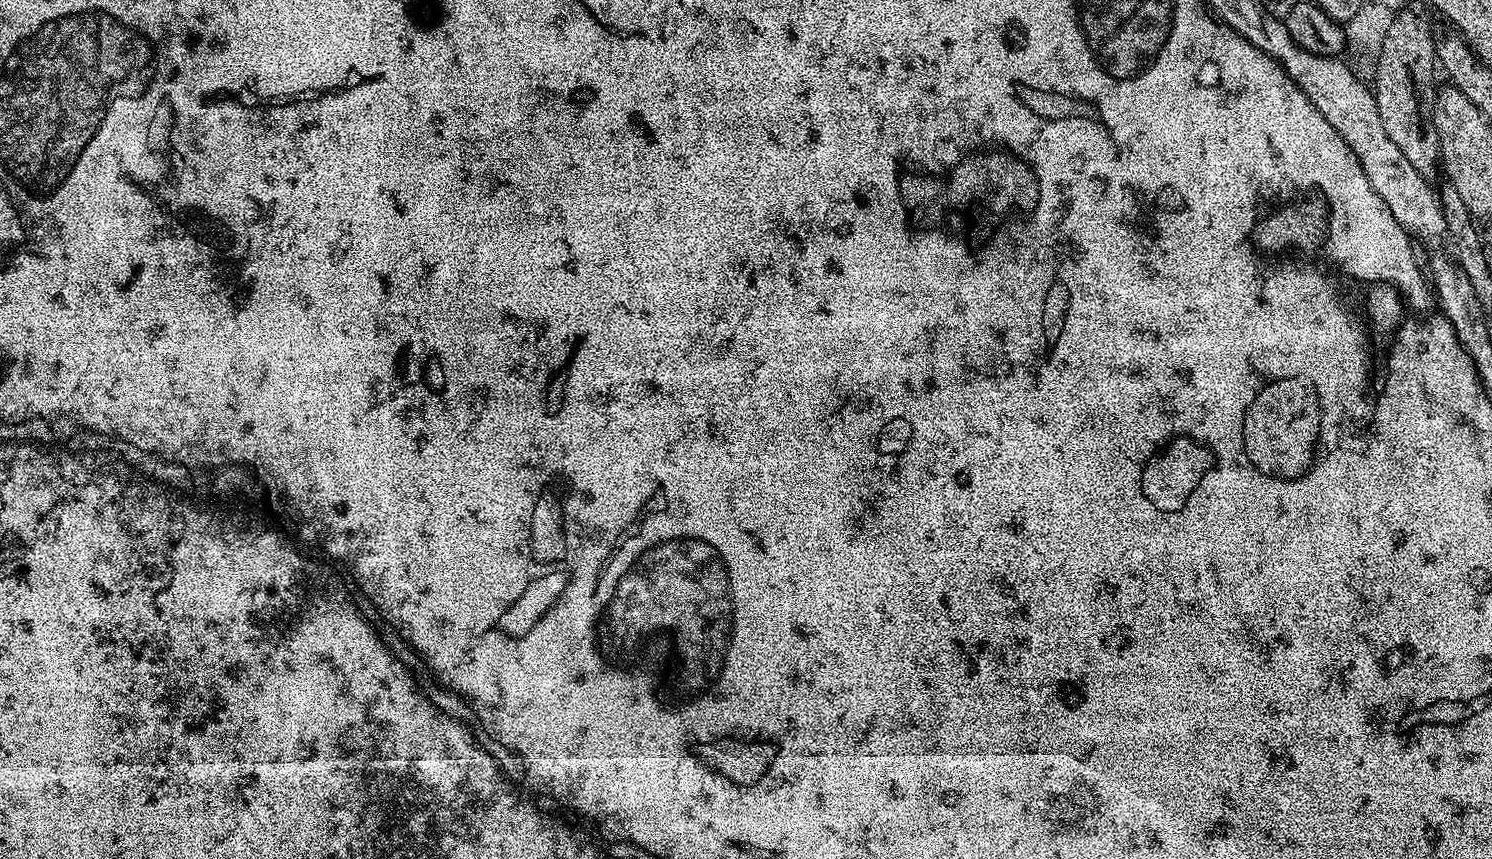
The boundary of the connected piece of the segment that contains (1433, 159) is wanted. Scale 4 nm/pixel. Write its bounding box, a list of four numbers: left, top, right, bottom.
[1372,18,1441,178]

